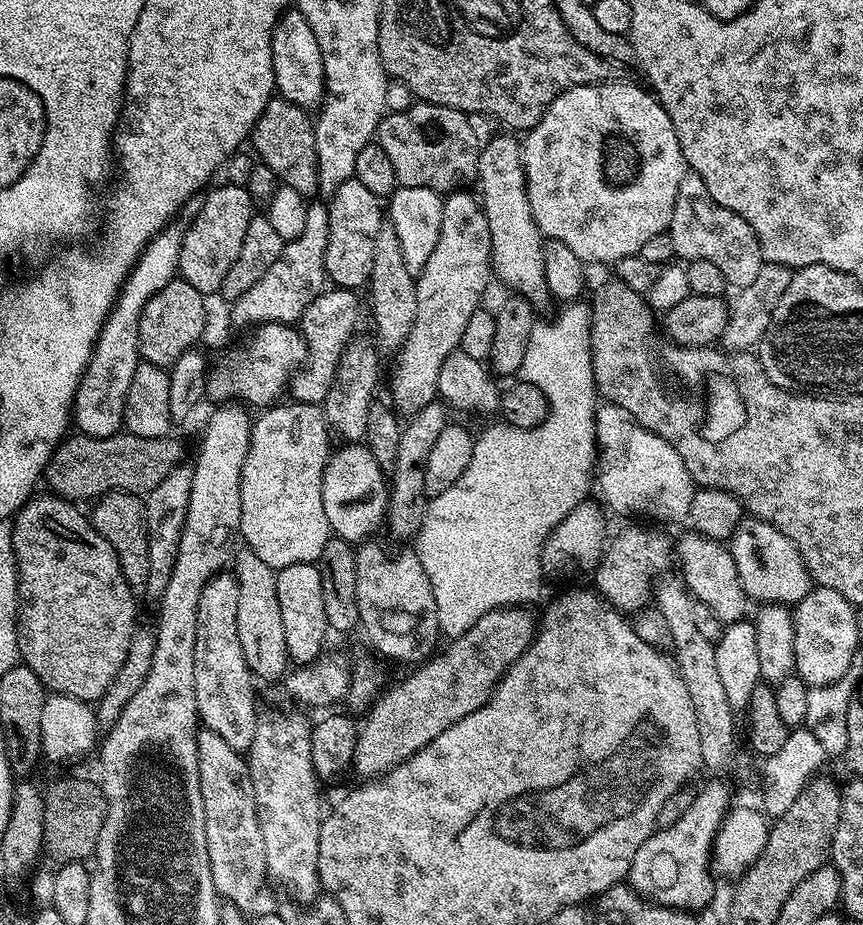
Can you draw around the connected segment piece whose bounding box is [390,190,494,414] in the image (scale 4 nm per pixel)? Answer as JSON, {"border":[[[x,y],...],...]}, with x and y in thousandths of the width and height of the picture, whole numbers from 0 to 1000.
{"border":[[[530,205],[520,208],[513,213],[514,226],[512,227],[512,249],[508,253],[508,266],[503,266],[503,275],[498,275],[498,280],[494,282],[494,288],[489,288],[489,292],[482,298],[482,317],[484,318],[484,333],[480,339],[480,350],[475,352],[475,361],[470,361],[470,365],[466,370],[466,374],[460,376],[457,382],[459,390],[454,394],[454,432],[452,437],[460,446],[476,448],[489,443],[489,439],[502,436],[506,431],[505,414],[508,413],[508,400],[516,386],[523,381],[532,377],[535,370],[535,357],[540,355],[540,348],[545,348],[545,339],[549,339],[556,332],[556,323],[561,320],[561,315],[565,311],[565,306],[571,306],[572,295],[570,293],[570,263],[568,262],[568,244],[563,240],[563,231],[561,224],[556,222],[555,215],[550,211],[547,212],[542,205]]]}

